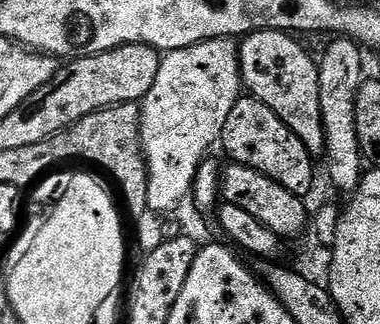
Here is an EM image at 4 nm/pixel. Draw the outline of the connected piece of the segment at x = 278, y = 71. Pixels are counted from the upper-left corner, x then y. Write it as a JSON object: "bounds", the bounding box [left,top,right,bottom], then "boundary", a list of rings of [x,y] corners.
{"bounds":[239,32,325,158],"boundary":[[[250,32],[239,44],[241,83],[248,95],[275,110],[299,134],[299,142],[311,155],[321,158],[325,154],[325,127],[319,106],[319,64],[297,40],[288,32]]]}

